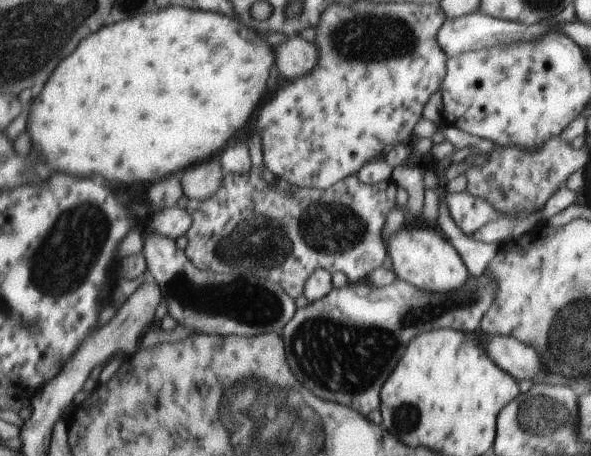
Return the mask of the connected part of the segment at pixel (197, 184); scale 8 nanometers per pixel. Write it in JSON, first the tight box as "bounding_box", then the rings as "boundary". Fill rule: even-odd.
{"bounding_box":[183,159,226,201],"boundary":[[[220,159],[196,165],[184,173],[183,185],[190,200],[207,201],[221,189],[226,173]]]}

